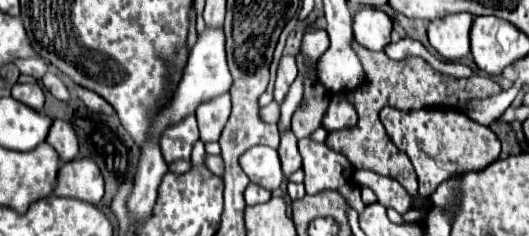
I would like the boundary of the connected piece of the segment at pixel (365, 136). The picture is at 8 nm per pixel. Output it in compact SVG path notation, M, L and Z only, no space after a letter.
M357 41L351 43L355 53L359 55L359 61L365 71L363 83L353 89L353 91L343 91L341 95L353 103L359 115L359 123L353 129L347 131L333 131L327 135L327 145L345 155L353 167L363 167L369 171L375 171L379 175L391 175L393 179L399 179L399 183L409 191L411 196L417 195L418 181L413 165L409 157L399 151L393 141L387 137L385 127L379 121L379 111L389 105L401 111L417 111L417 109L459 109L461 105L473 101L473 99L485 99L489 95L501 93L501 87L491 79L491 77L481 77L481 75L471 75L467 79L455 79L447 77L443 73L437 73L431 69L423 59L419 57L409 57L405 61L391 61L385 53L375 53L365 47L361 47Z

